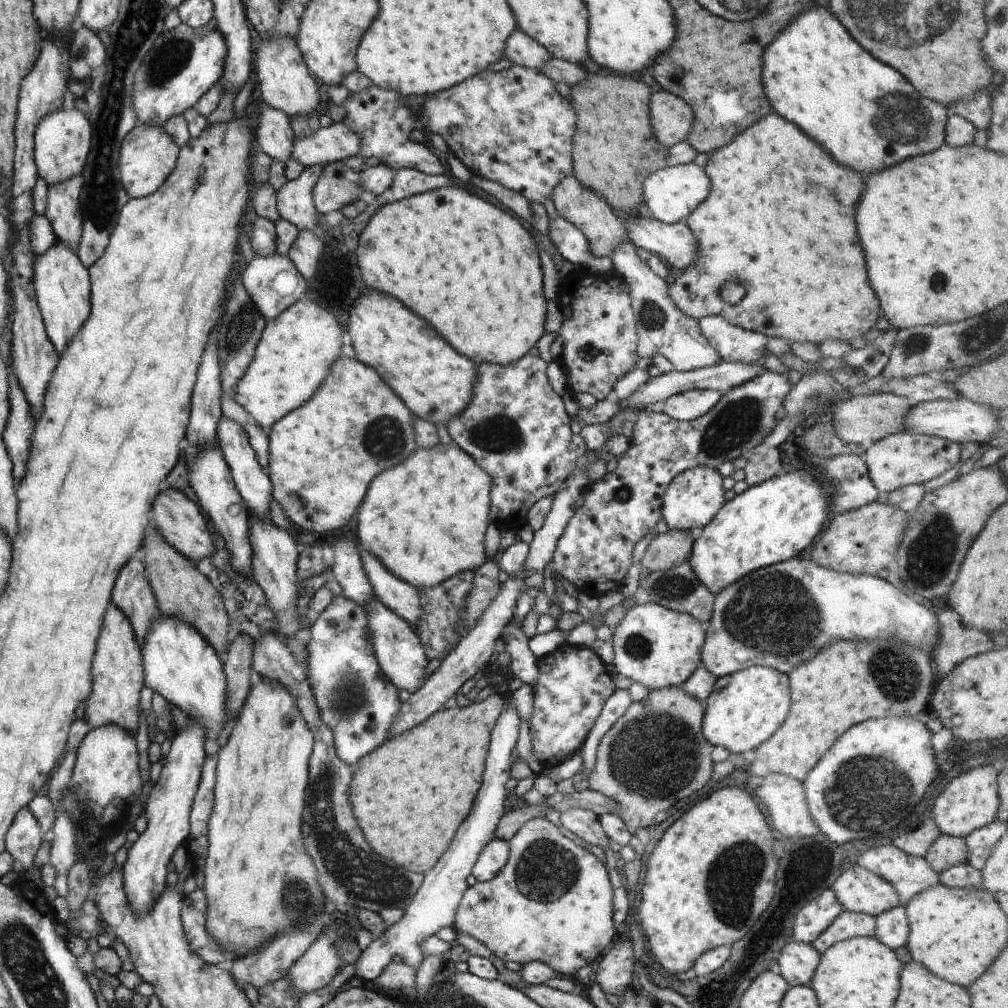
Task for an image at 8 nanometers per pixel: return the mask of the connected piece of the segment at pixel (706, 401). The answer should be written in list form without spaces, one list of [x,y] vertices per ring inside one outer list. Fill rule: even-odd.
[[[708,389],[689,390],[664,401],[662,411],[670,418],[690,422],[712,410],[722,395],[718,391]]]

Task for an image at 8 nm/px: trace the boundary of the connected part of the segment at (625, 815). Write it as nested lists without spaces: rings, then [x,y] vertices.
[[[668,686],[652,690],[644,700],[632,702],[614,726],[602,736],[597,748],[594,769],[588,776],[589,788],[612,798],[618,804],[618,816],[622,818],[630,834],[640,828],[650,828],[656,815],[666,811],[704,788],[712,777],[713,764],[710,753],[714,746],[702,734],[705,703],[686,694],[681,687]]]

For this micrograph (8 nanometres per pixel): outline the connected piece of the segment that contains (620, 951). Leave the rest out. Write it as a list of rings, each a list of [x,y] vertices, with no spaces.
[[[617,937],[597,962],[596,982],[605,994],[622,996],[630,987],[634,972],[634,948],[624,937]]]

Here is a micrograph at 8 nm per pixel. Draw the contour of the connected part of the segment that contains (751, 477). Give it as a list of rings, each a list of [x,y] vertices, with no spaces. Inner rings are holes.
[[[772,447],[751,453],[743,469],[748,486],[756,486],[778,476],[782,473],[778,449]]]

